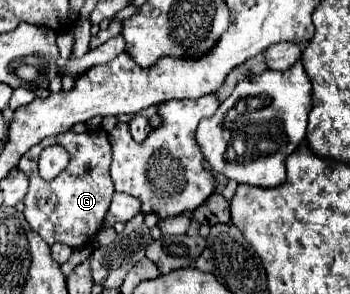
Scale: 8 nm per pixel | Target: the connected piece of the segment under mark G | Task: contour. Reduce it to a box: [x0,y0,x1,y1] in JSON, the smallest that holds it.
[18,129,114,249]

